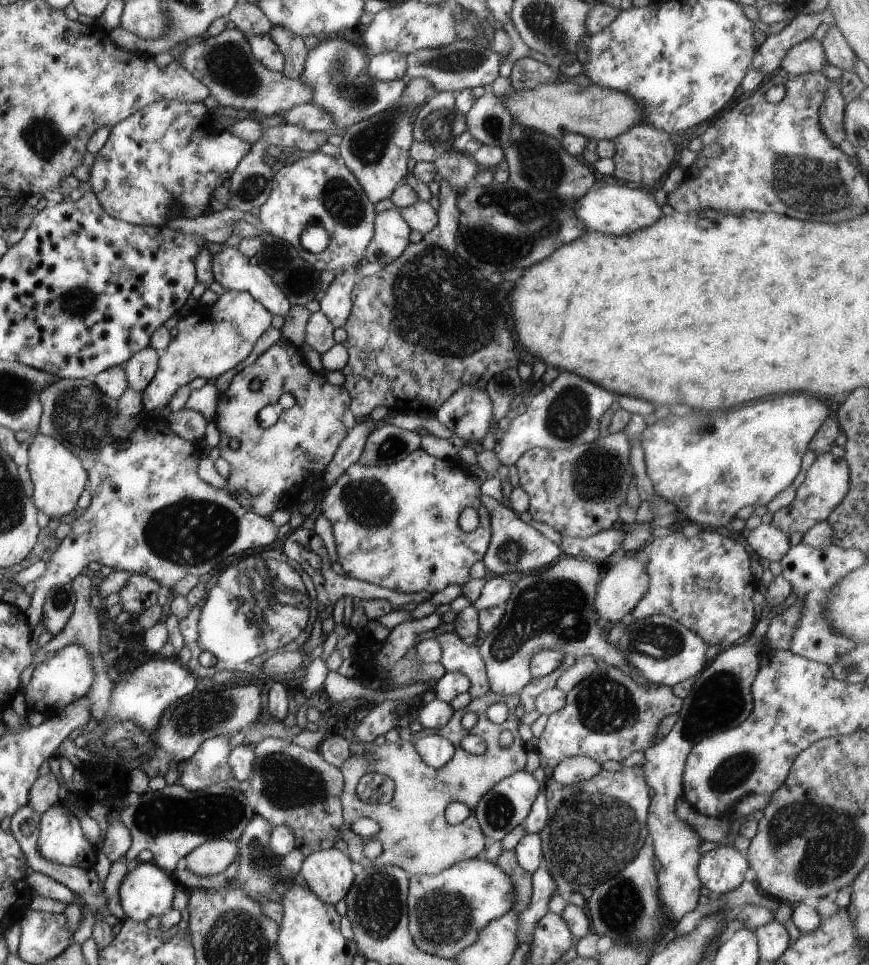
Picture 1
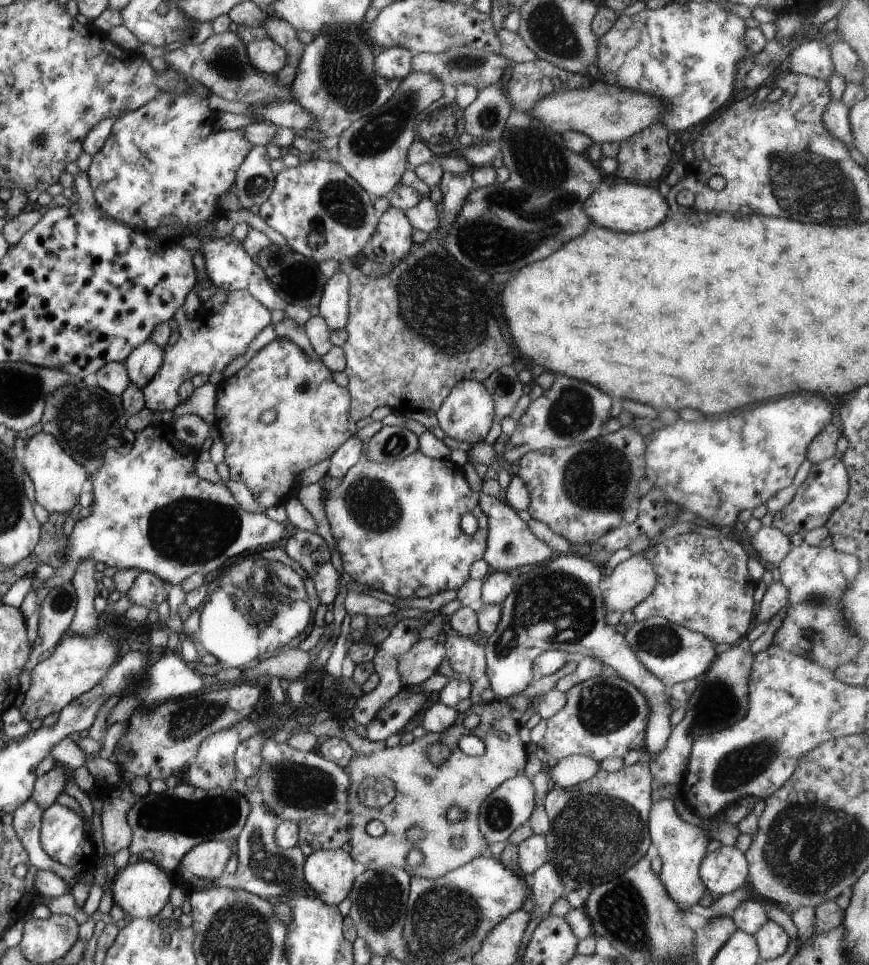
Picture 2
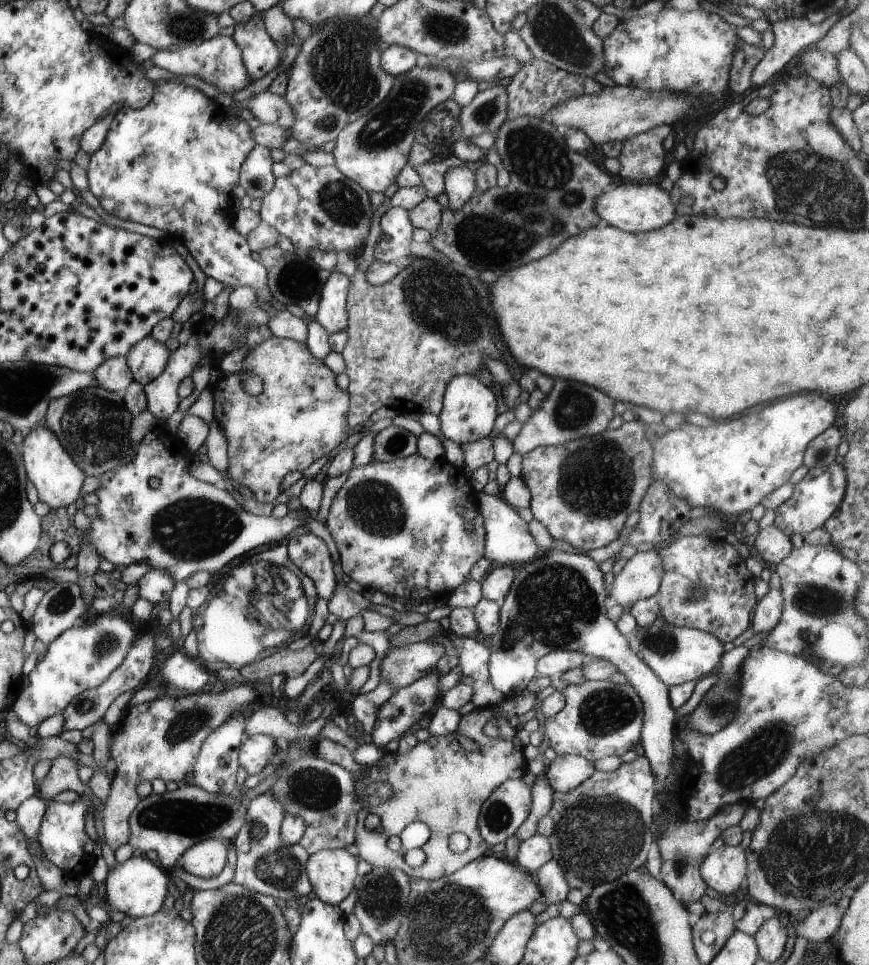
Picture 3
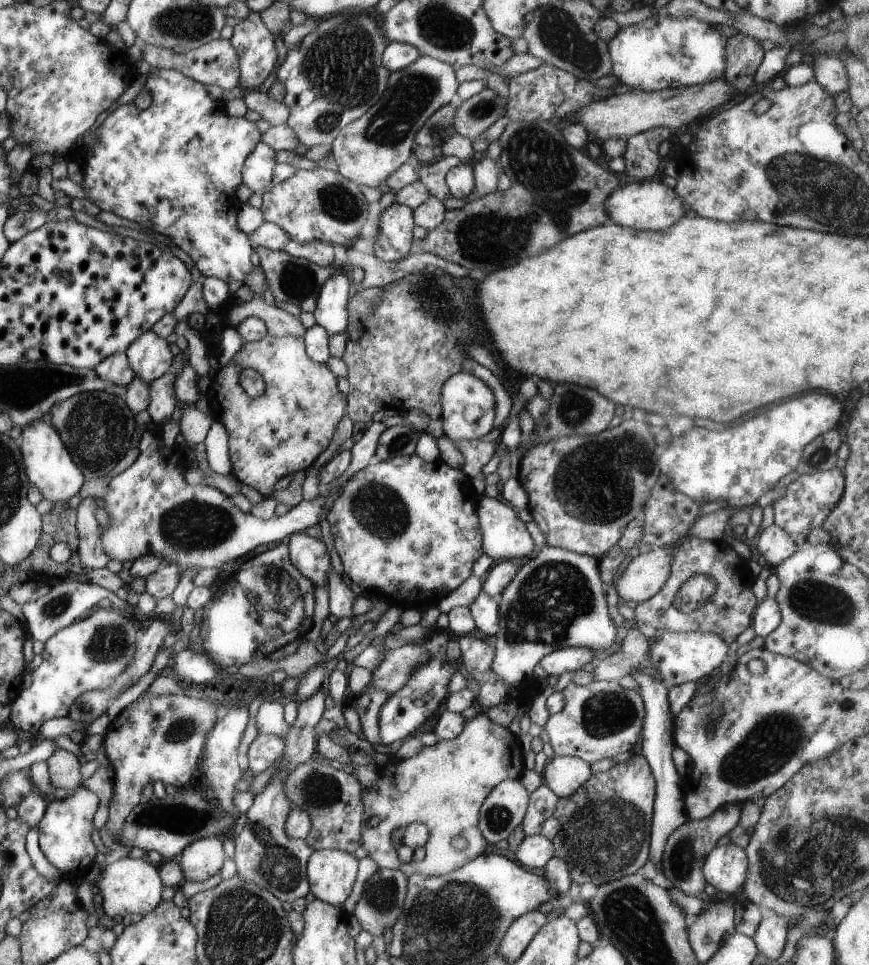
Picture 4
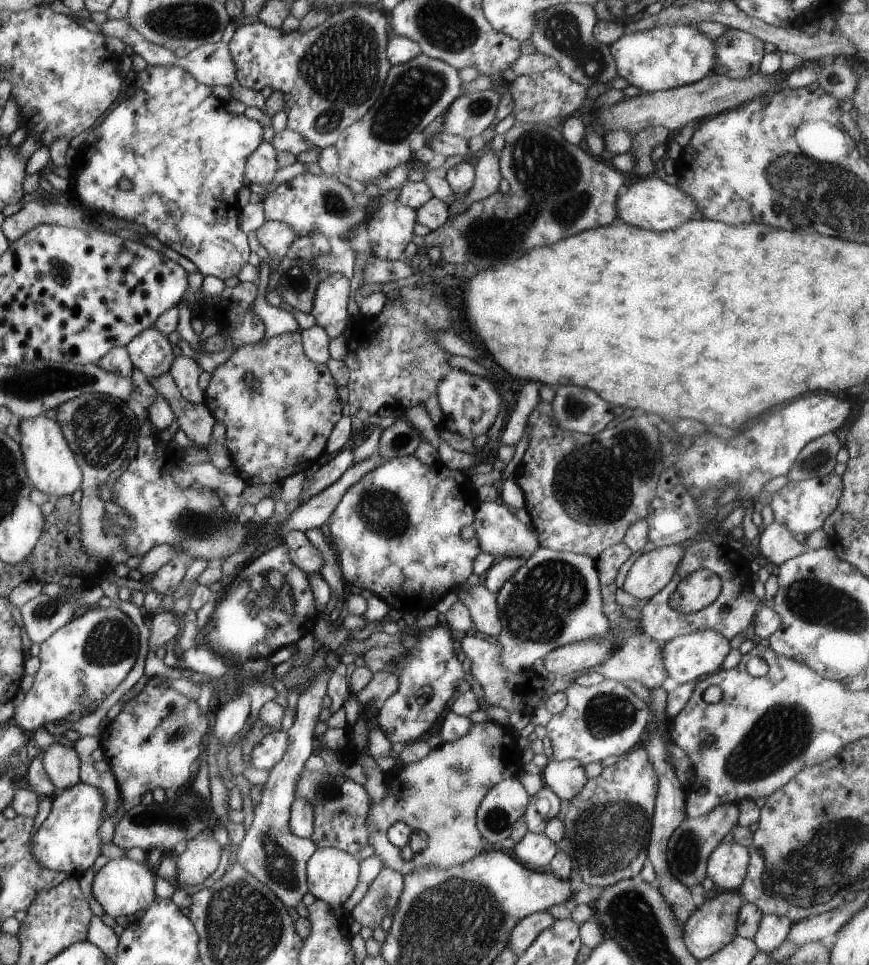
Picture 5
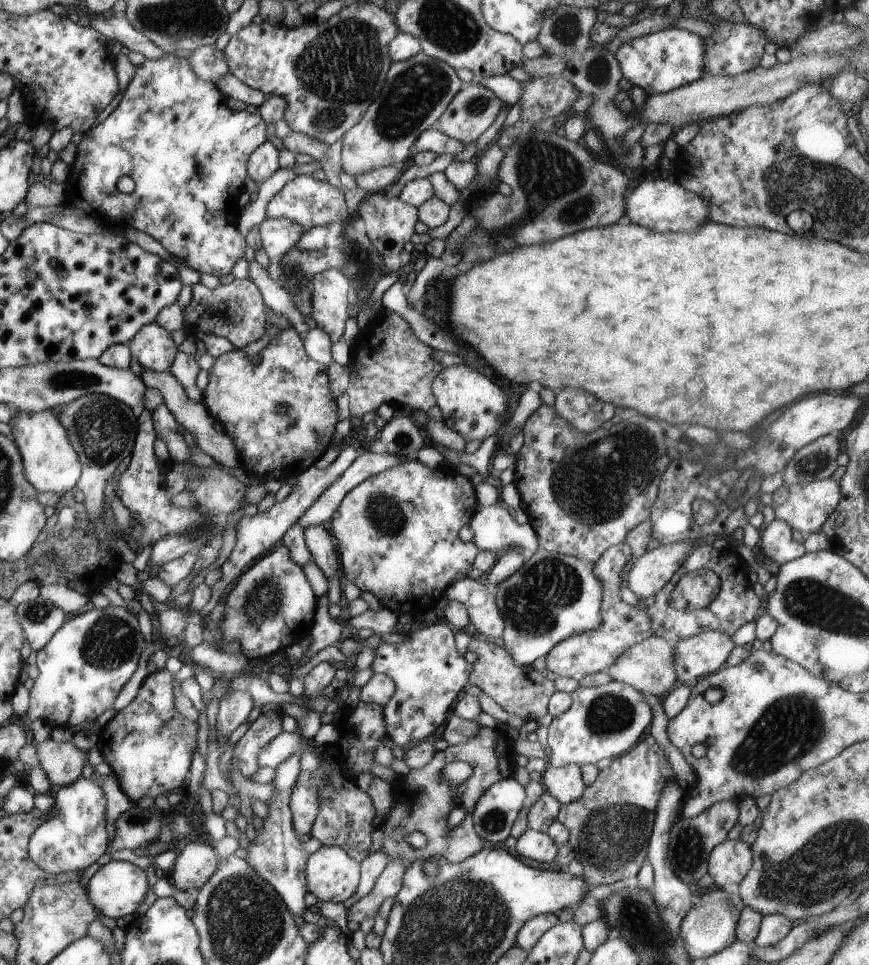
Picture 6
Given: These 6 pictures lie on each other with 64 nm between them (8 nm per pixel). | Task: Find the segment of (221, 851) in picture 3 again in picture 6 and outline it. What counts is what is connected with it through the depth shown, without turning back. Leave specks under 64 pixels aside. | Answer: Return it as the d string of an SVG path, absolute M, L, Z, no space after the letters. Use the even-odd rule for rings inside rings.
M190 842L178 851L174 867L168 876L177 890L196 893L216 872L219 861L212 842Z

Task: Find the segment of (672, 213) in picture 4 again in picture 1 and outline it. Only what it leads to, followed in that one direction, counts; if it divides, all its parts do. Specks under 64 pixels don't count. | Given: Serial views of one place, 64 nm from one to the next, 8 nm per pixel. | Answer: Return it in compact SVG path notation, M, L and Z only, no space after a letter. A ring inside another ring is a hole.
M608 184L596 191L588 191L574 204L574 213L585 224L586 229L606 234L632 234L636 230L652 226L664 214L662 207L656 203L655 195L647 189L630 188L628 184Z

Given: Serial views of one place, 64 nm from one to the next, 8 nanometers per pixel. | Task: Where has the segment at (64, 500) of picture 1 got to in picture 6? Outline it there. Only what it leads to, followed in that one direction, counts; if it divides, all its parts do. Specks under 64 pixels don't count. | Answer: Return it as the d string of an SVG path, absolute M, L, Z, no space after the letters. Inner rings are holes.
M51 409L26 414L18 411L13 416L11 431L16 446L23 455L27 479L35 485L38 492L56 492L64 494L74 489L80 478L82 467L78 454L72 448L64 425Z

